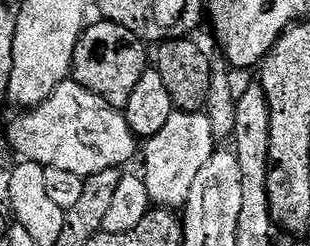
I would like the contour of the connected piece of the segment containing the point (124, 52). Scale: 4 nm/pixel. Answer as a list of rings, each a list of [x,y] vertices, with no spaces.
[[[104,18],[97,20],[96,24],[88,23],[80,34],[70,75],[76,84],[100,96],[109,107],[123,110],[137,82],[141,82],[141,74],[149,71],[149,48],[137,34],[117,22]]]

